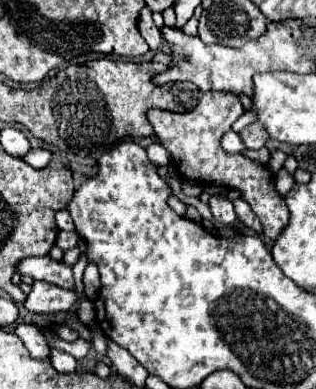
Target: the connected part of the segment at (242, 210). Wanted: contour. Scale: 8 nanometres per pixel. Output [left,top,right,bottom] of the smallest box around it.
[234,200,262,232]

